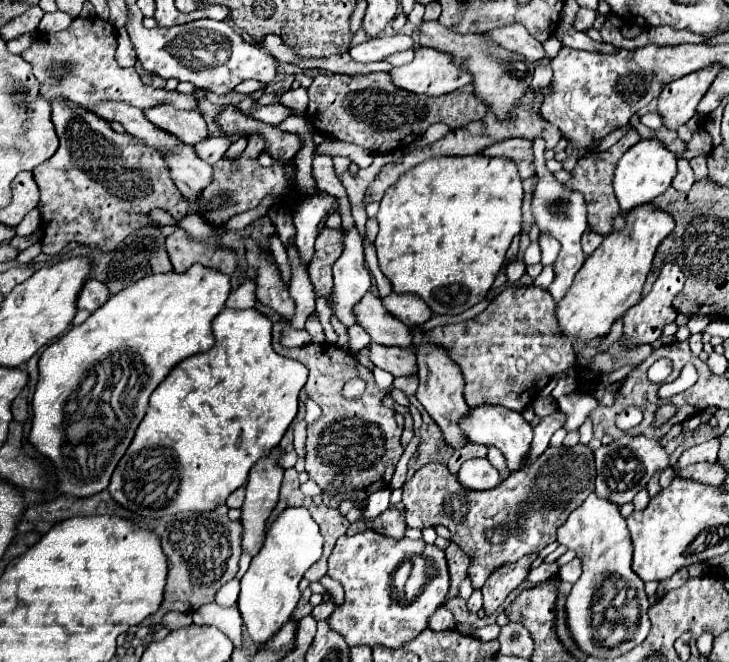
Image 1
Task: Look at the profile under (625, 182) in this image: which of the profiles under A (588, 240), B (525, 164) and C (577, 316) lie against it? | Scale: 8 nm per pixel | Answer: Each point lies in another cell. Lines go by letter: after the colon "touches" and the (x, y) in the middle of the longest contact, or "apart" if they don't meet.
A: apart
B: apart
C: touches (636, 206)

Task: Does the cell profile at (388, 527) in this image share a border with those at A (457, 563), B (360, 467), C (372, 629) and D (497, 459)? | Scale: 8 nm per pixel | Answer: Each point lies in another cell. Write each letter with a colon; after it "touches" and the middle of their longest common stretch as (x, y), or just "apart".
A: apart
B: apart
C: touches (376, 530)
D: apart

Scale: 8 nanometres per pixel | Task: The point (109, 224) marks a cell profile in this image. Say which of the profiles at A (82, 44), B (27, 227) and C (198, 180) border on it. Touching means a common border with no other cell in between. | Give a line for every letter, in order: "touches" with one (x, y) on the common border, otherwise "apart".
A: touches (71, 102)
B: touches (41, 214)
C: touches (175, 183)

